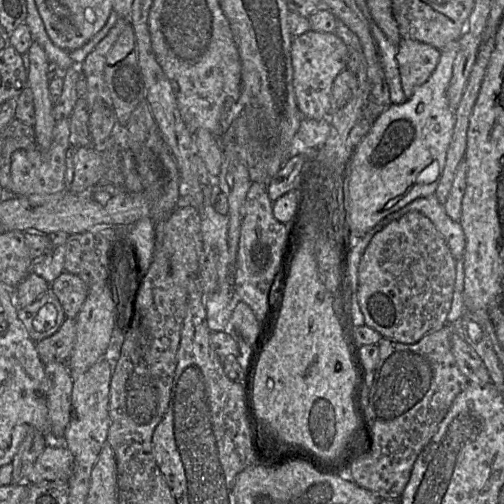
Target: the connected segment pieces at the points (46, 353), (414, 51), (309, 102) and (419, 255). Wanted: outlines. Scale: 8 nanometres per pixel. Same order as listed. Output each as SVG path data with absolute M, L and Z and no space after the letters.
M66 318L52 336L36 343L39 357L44 365L50 362L67 363L76 340L76 321Z
M401 39L397 45L397 63L405 96L410 98L415 89L424 84L435 70L440 50L412 39Z
M307 31L294 37L291 47L294 70L293 86L296 102L303 118L329 119L331 114L331 93L336 77L347 69L348 49L335 33Z
M411 211L380 227L368 242L358 269L358 301L365 324L383 337L415 343L448 324L456 260L434 223Z

